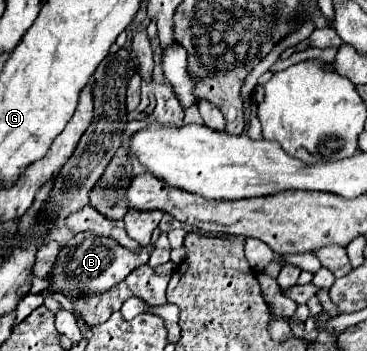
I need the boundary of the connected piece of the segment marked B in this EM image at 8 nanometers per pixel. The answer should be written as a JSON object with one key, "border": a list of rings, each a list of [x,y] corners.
{"border":[[[157,227],[152,234],[151,243],[153,245],[141,245],[139,251],[131,251],[131,249],[119,245],[115,239],[97,237],[91,233],[79,233],[61,249],[55,271],[49,277],[49,283],[55,291],[65,293],[69,299],[75,299],[75,295],[83,295],[83,293],[89,295],[91,291],[107,291],[115,283],[121,283],[131,271],[135,271],[137,267],[141,267],[149,261],[149,255],[151,255],[149,247],[155,247],[160,234],[161,230]]]}

